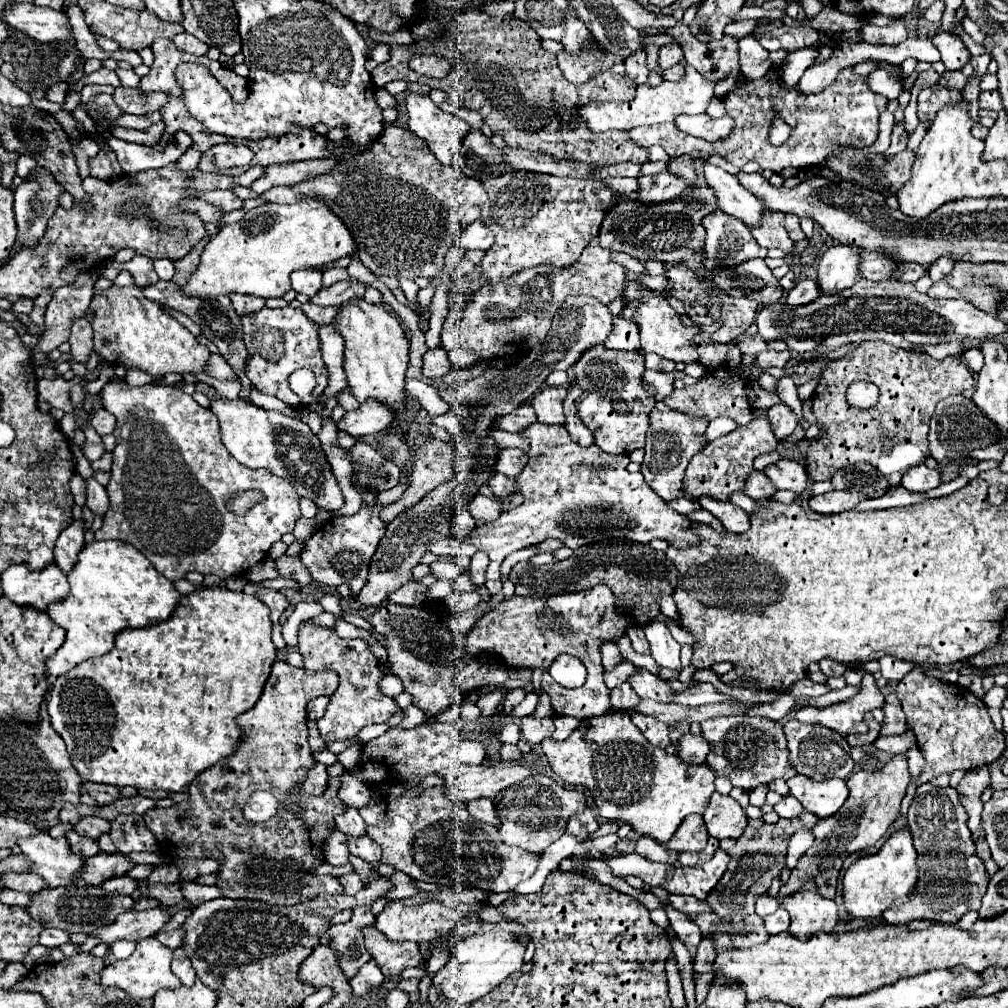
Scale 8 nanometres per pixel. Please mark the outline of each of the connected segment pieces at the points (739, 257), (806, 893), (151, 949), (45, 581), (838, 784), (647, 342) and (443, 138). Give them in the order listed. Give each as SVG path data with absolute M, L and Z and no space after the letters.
M721 209L705 215L703 225L707 229L705 253L709 253L713 261L719 261L719 265L737 265L767 255L767 249L753 239L751 229L741 219L731 217Z
M807 881L799 891L785 899L785 909L791 915L789 933L801 941L807 941L813 933L831 933L837 925L837 905L817 893L813 881Z
M155 937L139 939L137 941L137 949L133 951L131 957L121 959L121 961L115 961L115 963L111 963L111 965L107 965L103 969L101 983L103 985L111 985L111 987L119 987L119 989L127 991L135 999L153 997L163 987L175 989L175 987L181 985L181 981L171 971L171 959L173 959L173 951L167 949L165 945L161 945Z
M25 563L13 565L1 573L3 595L13 603L29 605L45 611L49 603L69 595L67 575L57 569L57 563L49 563L45 569L31 571Z
M795 775L787 779L787 785L789 793L799 799L807 811L817 813L821 819L837 813L849 797L845 781L837 777L831 777L827 781L813 781L811 777Z
M629 281L627 283L627 289L623 291L623 299L625 303L633 301L637 303L637 309L635 309L635 315L633 315L633 321L639 325L641 329L641 347L643 351L651 351L651 353L657 353L665 359L671 359L671 361L683 361L683 363L691 363L691 361L699 361L699 355L693 347L693 337L699 333L697 327L685 327L681 321L679 321L679 313L665 301L665 297L649 291L649 289L641 289L641 281Z
M407 93L405 107L409 115L409 131L425 139L441 163L451 163L469 125L463 119L441 111L429 95Z

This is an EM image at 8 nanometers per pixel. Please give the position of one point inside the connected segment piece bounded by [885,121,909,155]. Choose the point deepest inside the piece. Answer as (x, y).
(899, 137)

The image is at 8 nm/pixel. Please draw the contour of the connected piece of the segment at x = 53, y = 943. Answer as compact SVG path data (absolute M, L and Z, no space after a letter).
M43 929L39 943L45 945L45 947L59 947L59 945L67 943L69 937L71 935L67 931L63 931L63 929Z

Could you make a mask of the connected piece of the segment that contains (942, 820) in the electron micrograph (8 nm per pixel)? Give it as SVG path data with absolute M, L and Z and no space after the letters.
M923 783L915 791L915 799L909 807L909 829L913 833L919 865L919 881L907 903L883 913L883 919L891 925L903 925L911 919L929 919L957 923L967 911L981 907L981 897L989 881L989 873L983 861L977 857L975 841L967 827L967 811L961 805L961 795L953 787L935 787Z

